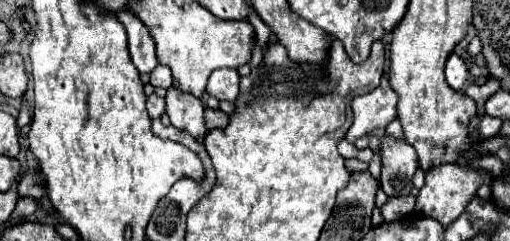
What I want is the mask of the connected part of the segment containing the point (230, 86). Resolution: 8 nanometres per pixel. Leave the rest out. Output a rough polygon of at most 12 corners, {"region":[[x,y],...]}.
{"region":[[218,68],[206,92],[218,100],[238,98],[236,70]]}

